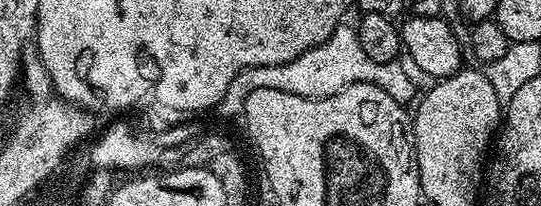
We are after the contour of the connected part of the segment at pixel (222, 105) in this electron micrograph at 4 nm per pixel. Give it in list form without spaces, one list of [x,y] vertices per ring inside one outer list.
[[[339,24],[332,36],[328,36],[328,40],[316,44],[288,64],[257,66],[240,72],[240,76],[236,76],[232,84],[228,84],[228,92],[224,92],[218,102],[216,114],[222,118],[234,118],[237,114],[239,117],[245,111],[248,96],[252,96],[252,92],[257,92],[259,88],[276,88],[280,92],[305,98],[327,98],[357,82],[367,82],[384,88],[384,92],[388,92],[388,96],[392,96],[392,100],[397,102],[413,103],[416,89],[412,81],[408,80],[407,74],[403,73],[403,69],[398,67],[397,61],[372,60],[372,56],[368,56],[368,52],[364,52],[364,47],[360,45],[357,29],[353,25],[346,25]]]

